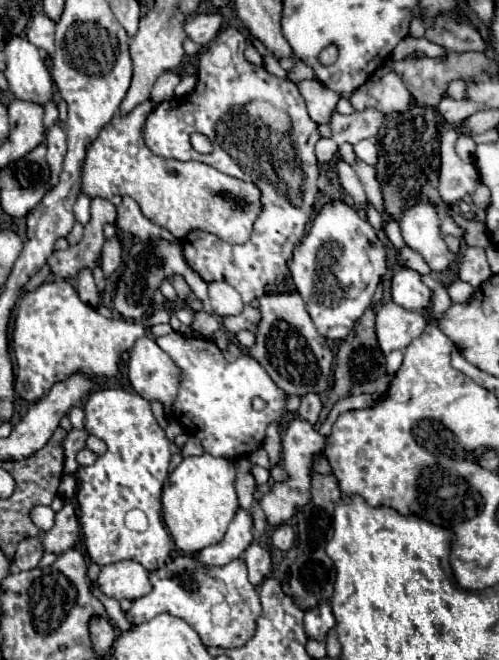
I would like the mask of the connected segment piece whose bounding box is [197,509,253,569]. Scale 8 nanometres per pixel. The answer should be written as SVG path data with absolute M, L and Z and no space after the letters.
M239 509L235 519L231 521L225 537L217 545L209 545L197 553L197 561L203 563L205 567L223 567L231 563L233 559L239 559L243 551L249 547L253 541L251 537L251 525L253 519L247 511Z

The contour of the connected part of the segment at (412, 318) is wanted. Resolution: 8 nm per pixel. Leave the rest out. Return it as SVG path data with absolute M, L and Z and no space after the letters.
M393 301L381 305L377 309L375 321L379 349L383 351L383 355L405 349L415 337L423 333L425 325L427 321L419 311L403 311L403 307L395 305Z

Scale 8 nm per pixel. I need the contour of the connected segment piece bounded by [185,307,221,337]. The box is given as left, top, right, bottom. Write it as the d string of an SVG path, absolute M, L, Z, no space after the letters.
M185 307L185 309L193 313L191 329L197 331L197 333L201 333L203 337L211 337L217 329L221 329L221 323L219 323L219 319L217 319L215 315L209 315L209 313L205 313L205 311L195 311L195 309L191 309L191 307Z

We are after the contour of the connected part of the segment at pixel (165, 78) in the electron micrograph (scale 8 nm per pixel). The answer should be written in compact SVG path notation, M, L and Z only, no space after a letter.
M165 71L163 75L157 77L157 81L155 81L155 85L153 85L153 91L151 91L151 99L153 99L155 103L167 101L167 99L171 99L175 87L177 87L177 73Z

